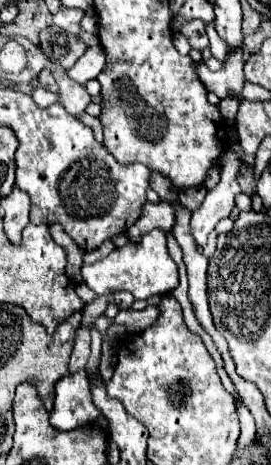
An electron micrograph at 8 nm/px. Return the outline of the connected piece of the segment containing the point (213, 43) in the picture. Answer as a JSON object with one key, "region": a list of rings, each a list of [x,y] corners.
{"region":[[[214,23],[210,27],[206,27],[206,33],[210,37],[210,51],[211,54],[220,61],[225,61],[226,55],[229,52],[230,48],[227,43],[222,41],[222,37],[216,33],[214,29]]]}

